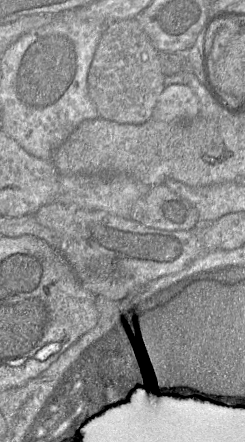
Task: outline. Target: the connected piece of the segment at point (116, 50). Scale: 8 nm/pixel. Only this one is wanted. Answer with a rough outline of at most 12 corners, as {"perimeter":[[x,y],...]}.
{"perimeter":[[136,18],[104,27],[89,68],[99,117],[142,124],[164,88]]}

